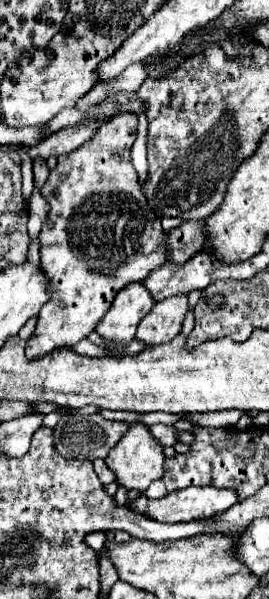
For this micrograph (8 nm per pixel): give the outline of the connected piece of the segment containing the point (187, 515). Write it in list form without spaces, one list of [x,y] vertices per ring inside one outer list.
[[[185,487],[181,491],[173,491],[167,493],[163,499],[149,499],[145,495],[137,497],[135,501],[127,503],[127,507],[131,511],[137,511],[145,517],[151,517],[155,521],[161,523],[183,523],[183,521],[193,521],[193,519],[207,519],[213,517],[215,513],[223,513],[227,511],[231,505],[237,503],[237,493],[229,491],[229,489],[215,489],[215,487]]]

